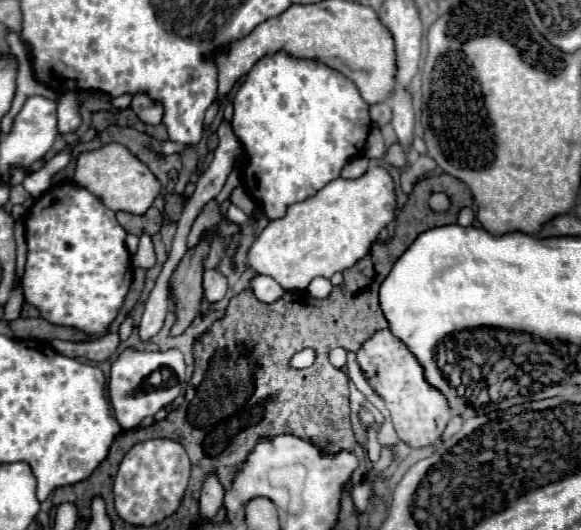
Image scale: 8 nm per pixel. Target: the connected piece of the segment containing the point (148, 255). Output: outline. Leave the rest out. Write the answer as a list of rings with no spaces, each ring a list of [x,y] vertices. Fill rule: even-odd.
[[[142,235],[139,238],[138,249],[136,255],[132,257],[134,267],[142,267],[142,269],[150,269],[156,263],[154,257],[154,247],[152,247],[152,239],[148,235]]]

